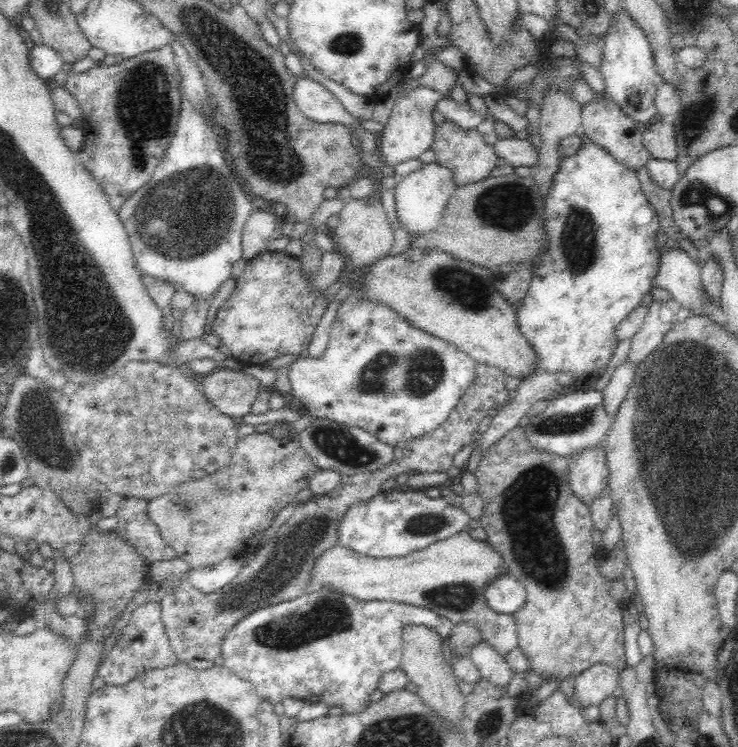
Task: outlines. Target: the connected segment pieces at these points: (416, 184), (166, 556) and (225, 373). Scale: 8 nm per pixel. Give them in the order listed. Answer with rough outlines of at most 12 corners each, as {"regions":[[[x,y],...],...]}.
{"regions":[[[436,162],[398,178],[396,211],[410,238],[436,232],[456,187]],[[123,497],[114,531],[150,564],[176,552],[143,498]],[[217,368],[198,379],[220,413],[241,418],[261,391],[242,370]]]}

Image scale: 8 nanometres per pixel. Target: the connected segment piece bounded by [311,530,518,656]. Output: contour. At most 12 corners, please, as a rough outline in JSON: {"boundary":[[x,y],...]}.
{"boundary":[[468,530],[408,556],[336,545],[312,589],[428,608],[506,656],[513,615],[485,591],[509,574]]}

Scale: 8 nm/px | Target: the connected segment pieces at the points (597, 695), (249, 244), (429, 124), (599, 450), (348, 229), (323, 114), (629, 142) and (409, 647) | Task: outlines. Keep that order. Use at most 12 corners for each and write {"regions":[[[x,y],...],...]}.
{"regions":[[[604,663],[583,670],[574,683],[581,709],[613,696],[618,671]],[[255,208],[242,234],[242,258],[266,250],[279,232],[272,209]],[[418,86],[399,96],[378,149],[385,165],[433,146],[440,93]],[[598,445],[566,456],[570,489],[589,506],[610,492]],[[376,193],[350,198],[334,232],[353,269],[386,256],[392,226]],[[298,77],[293,95],[303,116],[319,124],[351,128],[356,120],[334,94],[310,78]],[[604,94],[582,105],[580,135],[630,170],[651,160],[641,126]],[[422,624],[402,630],[401,669],[448,725],[466,698],[445,639]]]}

